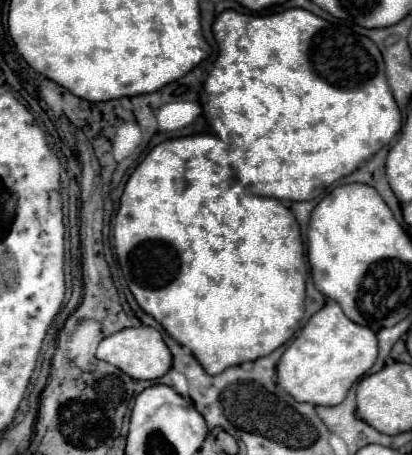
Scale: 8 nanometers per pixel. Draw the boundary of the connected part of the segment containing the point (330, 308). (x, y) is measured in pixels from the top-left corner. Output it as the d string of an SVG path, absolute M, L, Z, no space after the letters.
M328 301L310 317L300 335L288 345L278 361L278 385L298 401L312 405L338 405L348 389L374 365L378 355L376 333L370 327L346 319L338 303Z

